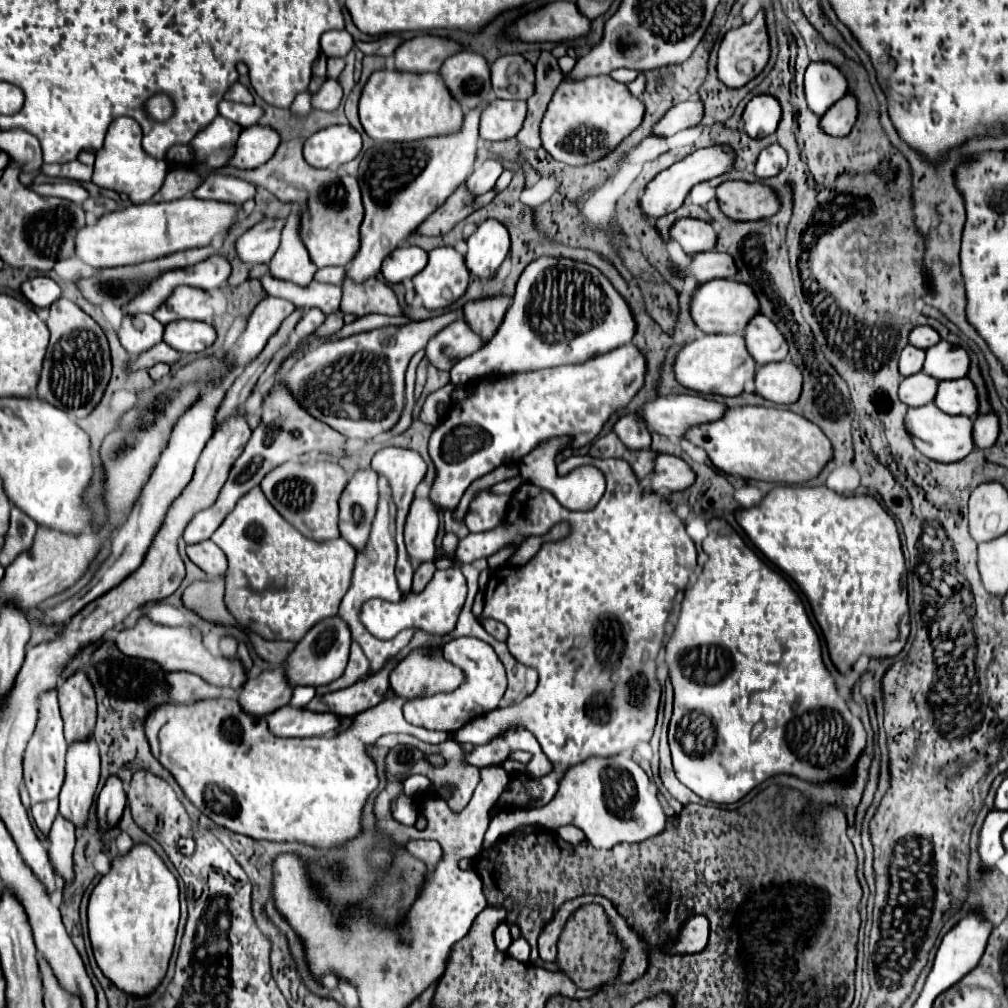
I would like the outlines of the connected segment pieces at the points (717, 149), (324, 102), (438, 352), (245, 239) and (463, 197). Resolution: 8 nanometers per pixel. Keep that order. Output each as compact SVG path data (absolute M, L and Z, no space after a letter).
M712 145L712 147L704 147L704 149L698 149L694 153L690 153L688 157L684 157L682 161L674 163L672 167L664 169L662 173L658 173L646 187L646 191L642 191L640 195L640 203L642 203L642 213L648 215L650 219L658 219L666 213L672 213L676 211L686 195L690 193L690 189L702 181L708 181L708 179L714 179L714 177L720 177L728 171L734 169L734 151L732 147L728 145Z
M328 79L322 89L312 97L312 107L322 109L322 111L334 111L338 109L342 101L342 87L338 79Z
M458 319L438 331L426 343L426 359L438 369L452 369L458 359L476 353L484 345L484 339L470 329L464 319Z
M264 219L248 229L236 243L240 259L250 267L256 263L270 263L278 249L282 227L284 219Z
M462 183L422 225L418 225L416 233L420 235L444 235L456 223L474 213L476 195L470 195L466 183Z

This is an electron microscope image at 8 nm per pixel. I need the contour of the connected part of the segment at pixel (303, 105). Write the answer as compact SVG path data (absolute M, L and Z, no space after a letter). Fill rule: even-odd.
M308 90L299 93L295 97L290 107L292 115L296 115L296 117L302 117L302 119L304 119L304 117L306 117L306 115L308 115L308 113L312 109L310 101L311 101L311 95Z

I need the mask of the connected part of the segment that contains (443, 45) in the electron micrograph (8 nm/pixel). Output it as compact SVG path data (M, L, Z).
M418 35L414 39L404 41L398 47L398 51L394 53L394 61L398 71L412 71L412 73L438 71L442 63L460 49L462 45L448 37Z

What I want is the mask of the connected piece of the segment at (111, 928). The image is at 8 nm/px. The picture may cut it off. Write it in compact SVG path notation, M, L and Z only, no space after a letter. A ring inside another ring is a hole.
M134 845L130 853L116 857L110 873L100 879L88 901L90 941L96 963L102 969L102 973L124 993L130 993L134 997L152 995L166 977L176 939L178 917L180 917L180 901L178 901L176 877L168 871L164 861L154 853L152 847Z

